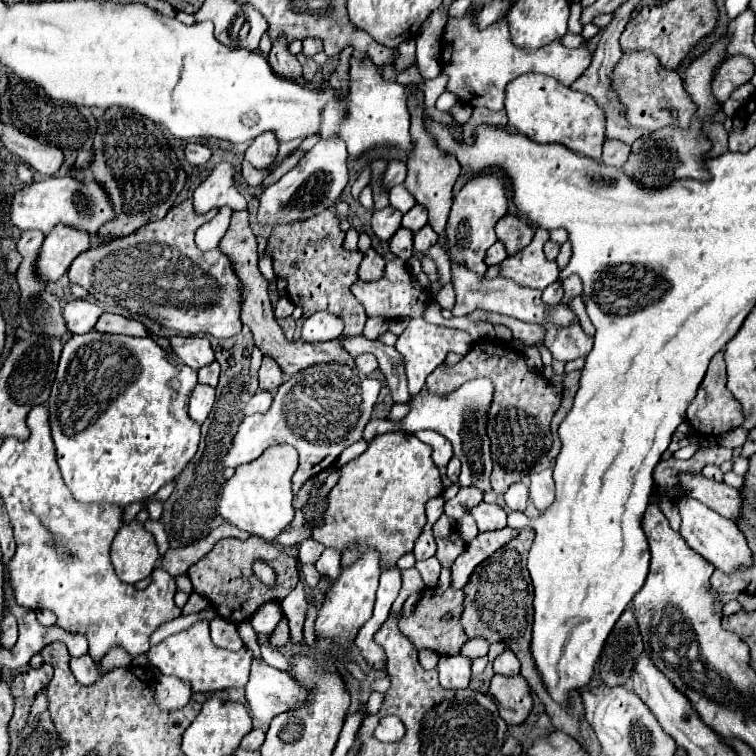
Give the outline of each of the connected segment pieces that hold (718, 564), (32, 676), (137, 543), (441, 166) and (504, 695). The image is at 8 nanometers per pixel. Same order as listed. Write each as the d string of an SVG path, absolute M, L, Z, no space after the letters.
M684 497L680 501L680 535L684 537L684 541L696 551L700 553L706 561L710 561L716 569L724 571L724 573L734 573L740 571L748 565L752 565L752 553L748 549L746 537L742 535L742 531L736 527L736 523L732 519L724 519L720 517L716 511L708 509L704 503Z
M42 665L40 669L30 669L26 673L18 673L10 683L10 693L14 697L14 715L8 723L10 731L20 731L26 725L30 705L36 693L46 687L52 679L52 667Z
M140 521L126 523L112 543L112 565L124 583L138 583L156 567L160 559L152 533Z
M408 93L408 109L410 109L410 117L412 117L412 125L410 125L412 153L406 159L408 175L406 175L404 185L416 197L416 201L428 209L428 225L438 233L438 245L446 249L448 247L446 219L448 219L448 213L452 207L452 187L454 187L462 169L460 169L460 163L456 161L456 157L448 157L448 153L444 153L436 145L436 139L424 129L424 113L422 113L418 99L412 93Z
M494 675L488 695L494 699L494 703L498 705L500 717L508 725L524 723L532 711L530 685L524 681L522 675L514 675L514 677Z

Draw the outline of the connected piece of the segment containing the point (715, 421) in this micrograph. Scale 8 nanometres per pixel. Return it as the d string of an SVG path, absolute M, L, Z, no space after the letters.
M722 351L716 353L716 357L712 357L706 377L700 383L696 397L688 405L686 421L694 427L694 431L698 435L706 435L706 437L720 437L722 433L732 431L744 423L744 413L740 409L740 403L732 397L732 393L726 387L726 371L724 371L724 353Z

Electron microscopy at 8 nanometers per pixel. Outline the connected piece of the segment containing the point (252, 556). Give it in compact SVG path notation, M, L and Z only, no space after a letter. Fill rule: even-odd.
M252 535L246 541L240 539L220 539L212 551L206 553L198 563L194 563L188 569L188 577L194 585L194 591L204 595L216 609L216 613L228 621L248 621L252 613L262 607L264 603L280 603L298 583L298 561L282 551L278 551L272 543L266 539L260 539ZM256 559L262 559L266 565L270 565L276 573L276 583L272 587L260 583L260 579L252 571L252 563Z

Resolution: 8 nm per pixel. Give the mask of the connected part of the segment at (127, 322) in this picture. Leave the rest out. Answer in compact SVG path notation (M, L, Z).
M102 313L102 317L98 319L96 331L100 333L120 333L120 335L132 335L132 337L146 337L148 329L134 319L126 319L122 315L114 315L114 313Z

